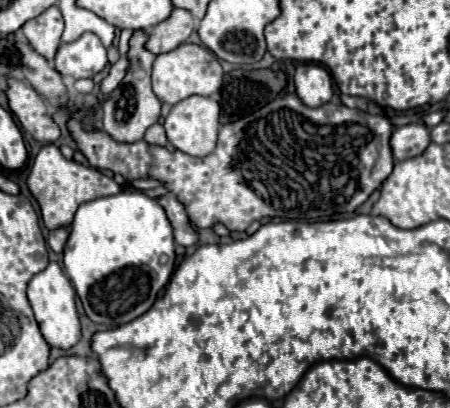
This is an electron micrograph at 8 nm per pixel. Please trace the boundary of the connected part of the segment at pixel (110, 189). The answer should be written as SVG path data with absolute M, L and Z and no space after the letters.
M54 144L40 148L40 152L34 158L34 164L30 168L26 184L28 184L28 190L32 192L32 196L40 204L42 220L44 220L44 226L48 230L54 230L60 226L70 226L74 212L78 210L78 206L82 202L90 202L90 200L96 200L100 196L112 196L112 194L122 192L120 184L116 184L112 178L104 176L96 168L82 166L74 160L66 160Z

